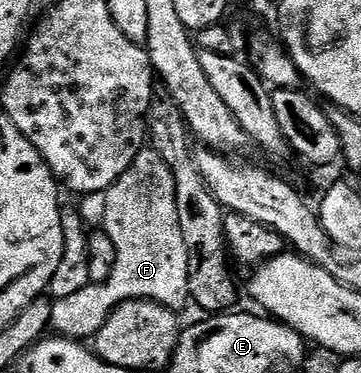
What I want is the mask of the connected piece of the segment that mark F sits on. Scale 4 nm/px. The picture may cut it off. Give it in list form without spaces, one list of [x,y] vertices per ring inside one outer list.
[[[141,150],[126,173],[107,191],[83,196],[80,213],[88,225],[102,218],[101,226],[115,245],[114,270],[106,282],[91,282],[77,293],[53,302],[53,334],[77,341],[92,339],[113,310],[128,300],[154,301],[175,313],[189,304],[189,254],[178,224],[174,175],[156,150]]]

